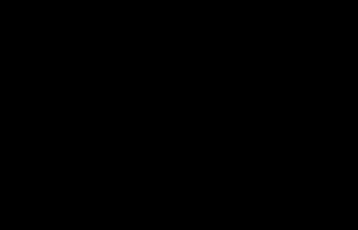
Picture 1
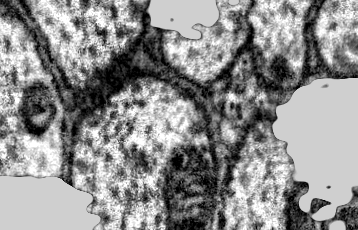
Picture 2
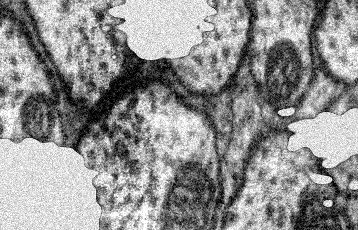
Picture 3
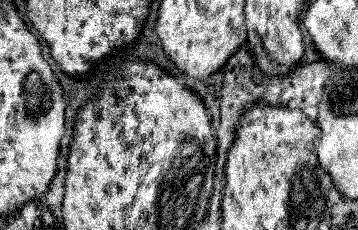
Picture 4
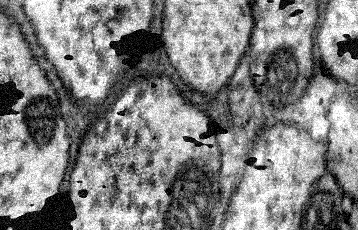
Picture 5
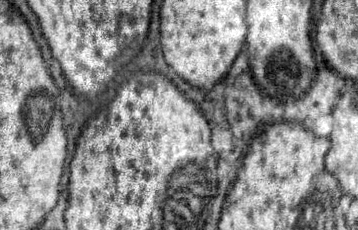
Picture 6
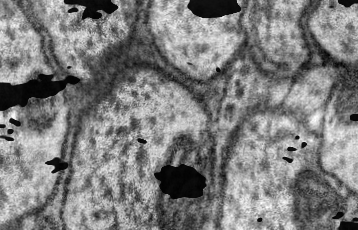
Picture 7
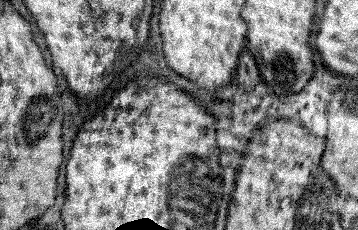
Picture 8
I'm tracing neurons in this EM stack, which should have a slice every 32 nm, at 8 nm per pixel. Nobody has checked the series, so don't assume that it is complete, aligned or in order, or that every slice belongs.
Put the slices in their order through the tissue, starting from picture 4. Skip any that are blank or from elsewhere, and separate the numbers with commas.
4, 7, 2, 8, 6, 5, 3

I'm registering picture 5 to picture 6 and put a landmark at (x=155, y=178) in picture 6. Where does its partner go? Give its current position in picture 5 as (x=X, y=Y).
(x=156, y=181)

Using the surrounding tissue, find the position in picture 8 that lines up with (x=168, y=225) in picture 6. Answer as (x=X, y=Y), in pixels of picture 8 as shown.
(x=174, y=221)

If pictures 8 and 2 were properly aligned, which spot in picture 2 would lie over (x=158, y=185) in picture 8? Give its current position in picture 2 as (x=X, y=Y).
(x=157, y=188)

